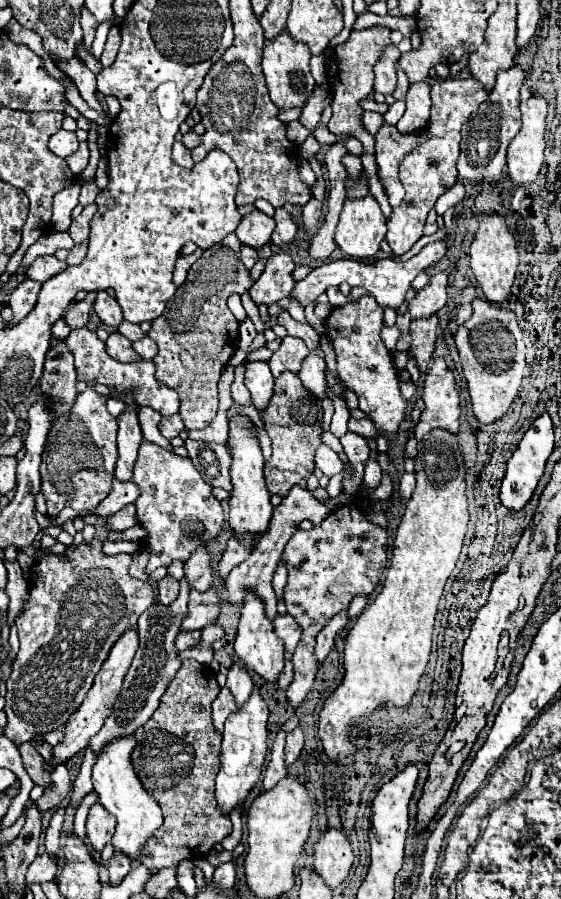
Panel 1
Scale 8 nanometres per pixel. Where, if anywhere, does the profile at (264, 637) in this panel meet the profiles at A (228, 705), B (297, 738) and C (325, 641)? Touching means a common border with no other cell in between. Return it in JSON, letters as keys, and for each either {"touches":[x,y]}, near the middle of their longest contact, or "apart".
{"A":"apart","B":"apart","C":"apart"}

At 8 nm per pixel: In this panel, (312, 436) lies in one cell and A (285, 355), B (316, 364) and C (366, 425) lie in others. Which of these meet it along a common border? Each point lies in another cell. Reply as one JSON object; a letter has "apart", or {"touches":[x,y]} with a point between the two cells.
{"A":{"touches":[286,371]},"B":{"touches":[306,389]},"C":"apart"}

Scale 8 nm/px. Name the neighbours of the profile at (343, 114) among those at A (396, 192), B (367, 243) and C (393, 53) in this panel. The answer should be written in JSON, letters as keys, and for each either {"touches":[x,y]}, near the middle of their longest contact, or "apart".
{"A":{"touches":[378,174]},"B":{"touches":[378,203]},"C":{"touches":[374,65]}}

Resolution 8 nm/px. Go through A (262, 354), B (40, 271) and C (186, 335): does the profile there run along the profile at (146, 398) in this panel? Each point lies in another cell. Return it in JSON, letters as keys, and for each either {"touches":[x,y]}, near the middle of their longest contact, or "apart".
{"A":"apart","B":"apart","C":{"touches":[166,385]}}

